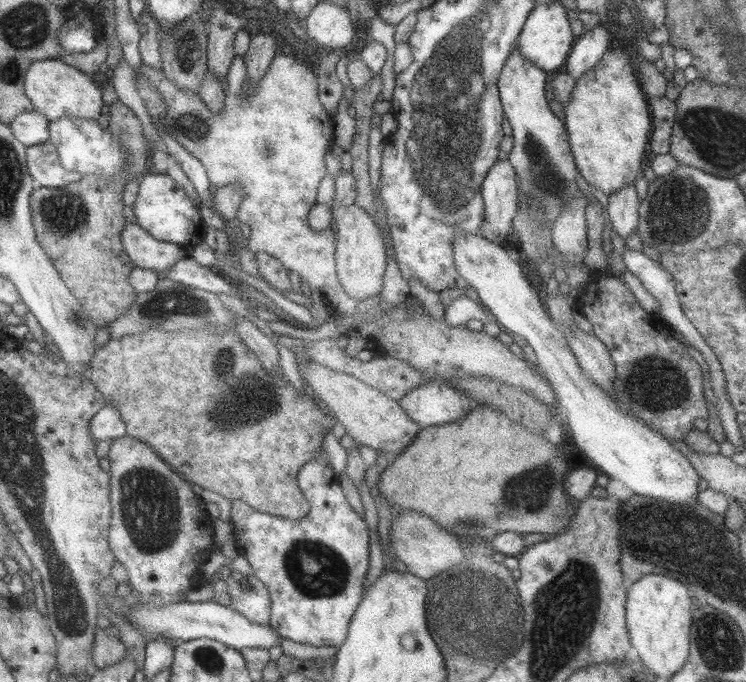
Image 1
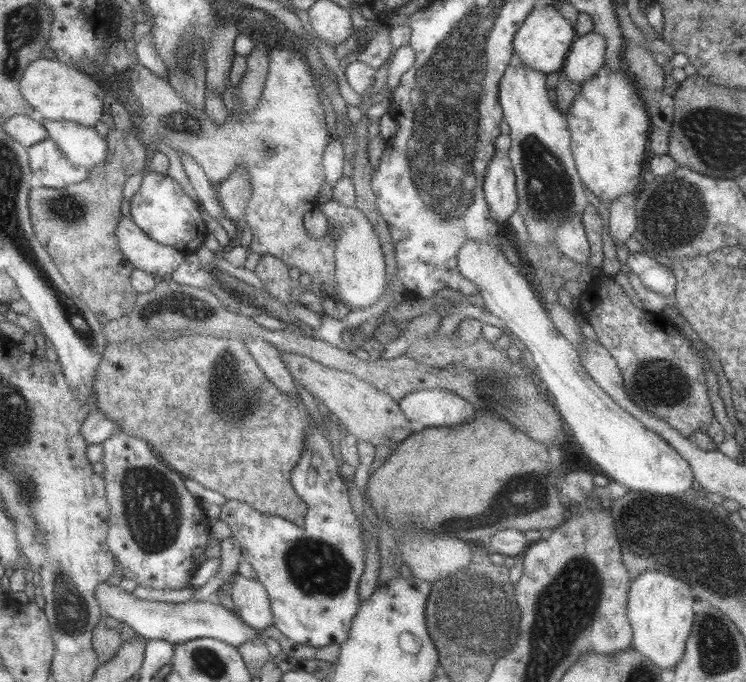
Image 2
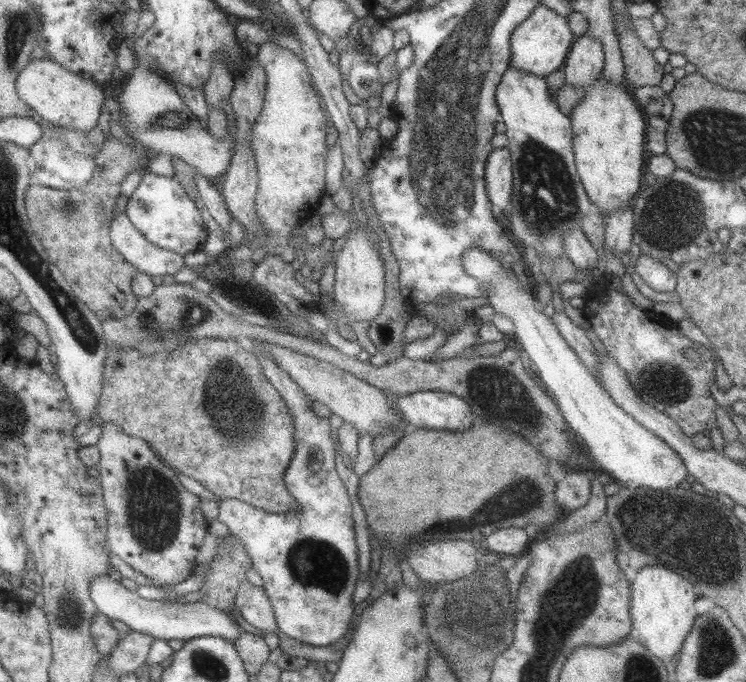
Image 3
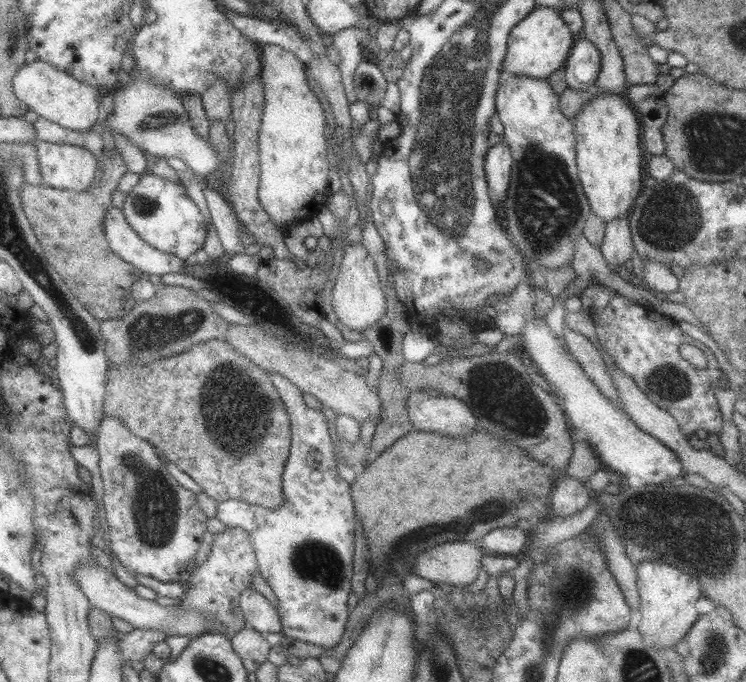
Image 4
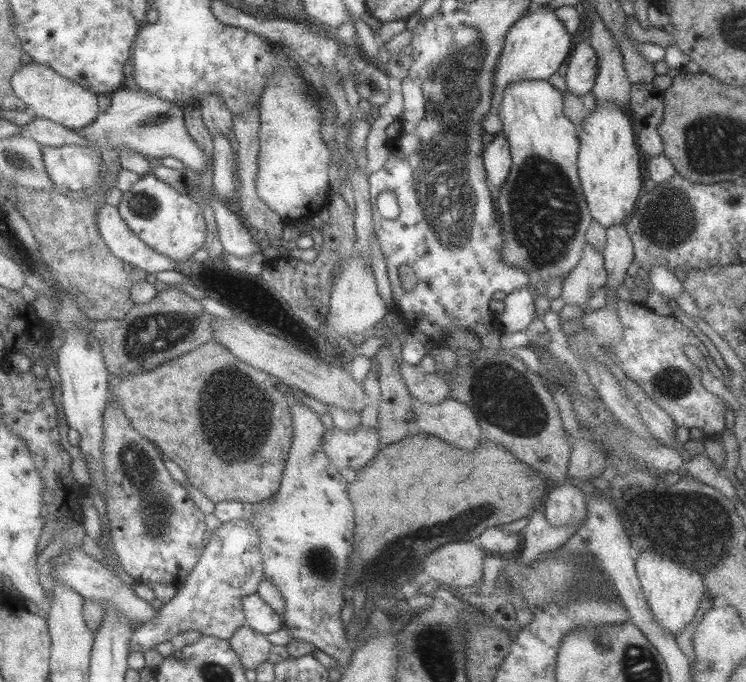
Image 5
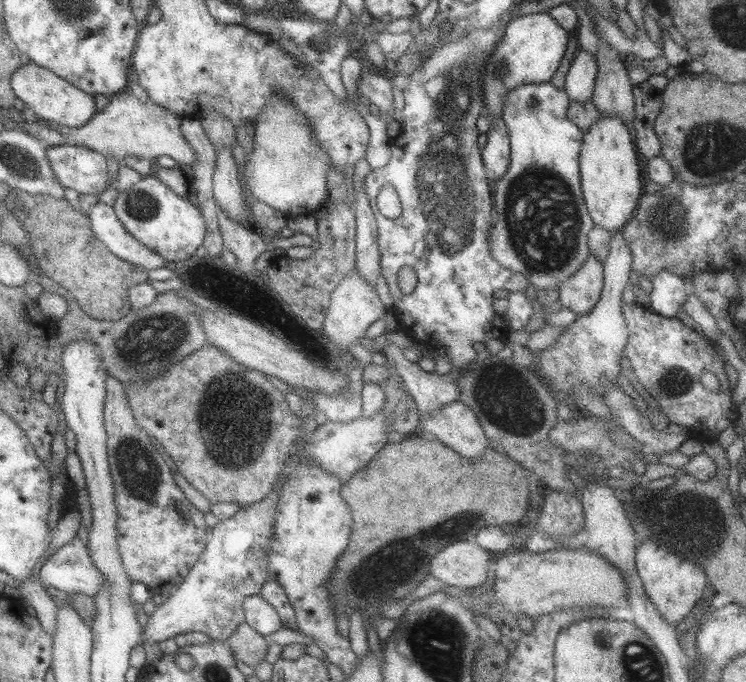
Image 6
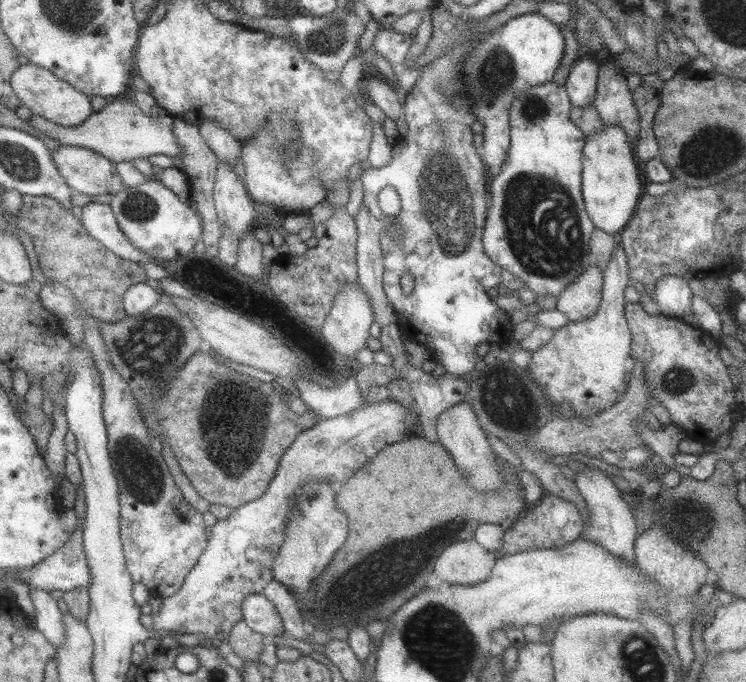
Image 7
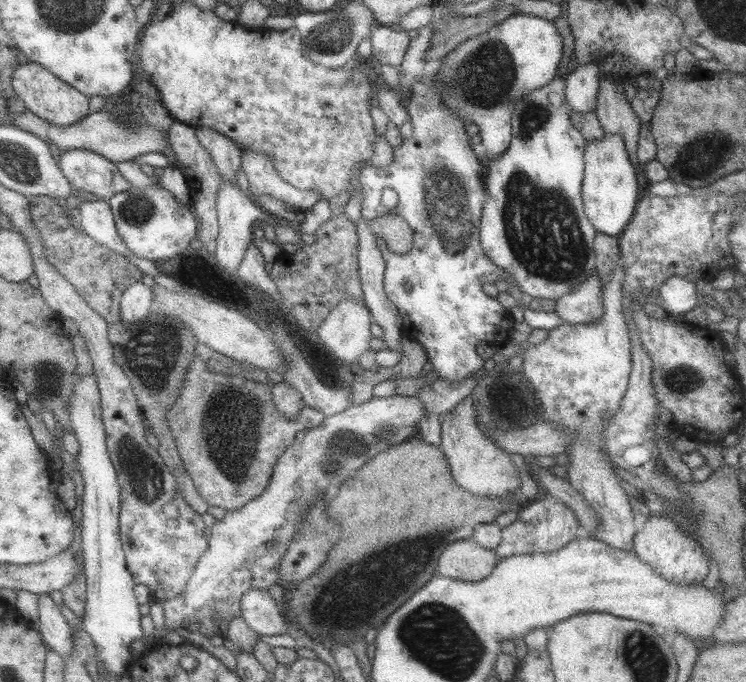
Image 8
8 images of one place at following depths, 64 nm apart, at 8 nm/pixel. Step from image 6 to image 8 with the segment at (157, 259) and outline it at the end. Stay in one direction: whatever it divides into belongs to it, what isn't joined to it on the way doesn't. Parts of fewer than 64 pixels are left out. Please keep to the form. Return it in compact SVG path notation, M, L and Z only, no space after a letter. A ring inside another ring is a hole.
M104 199L81 201L78 217L83 232L97 244L111 249L119 256L131 255L118 235L108 202Z

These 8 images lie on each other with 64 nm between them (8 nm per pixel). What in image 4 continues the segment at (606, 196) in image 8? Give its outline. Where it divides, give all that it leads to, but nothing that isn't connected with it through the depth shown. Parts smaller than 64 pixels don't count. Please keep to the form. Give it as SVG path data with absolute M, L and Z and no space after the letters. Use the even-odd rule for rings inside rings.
M593 92L593 99L577 113L572 124L576 171L590 213L599 216L604 224L627 216L643 188L639 148L641 133L635 111L625 95Z

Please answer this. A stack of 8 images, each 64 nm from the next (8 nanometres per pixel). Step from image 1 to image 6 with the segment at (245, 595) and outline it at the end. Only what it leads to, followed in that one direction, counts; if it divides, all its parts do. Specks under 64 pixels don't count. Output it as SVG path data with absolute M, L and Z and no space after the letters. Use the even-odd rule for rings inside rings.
M260 595L247 596L242 603L244 622L263 638L282 628L281 621L273 609Z

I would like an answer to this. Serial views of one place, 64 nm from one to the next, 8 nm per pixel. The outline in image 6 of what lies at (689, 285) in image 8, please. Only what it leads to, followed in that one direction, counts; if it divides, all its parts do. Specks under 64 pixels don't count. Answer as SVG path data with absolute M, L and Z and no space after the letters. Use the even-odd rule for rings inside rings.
M662 270L650 279L652 291L649 294L653 313L673 318L681 312L688 289L683 279L672 272Z

